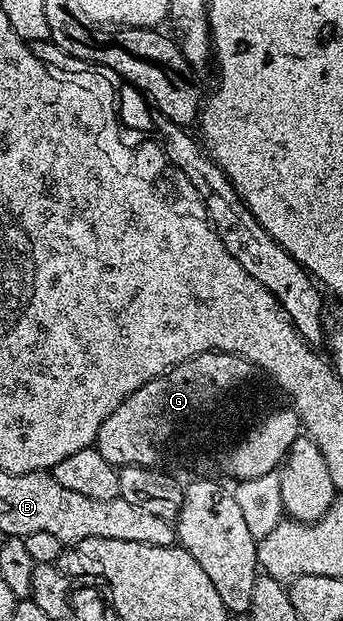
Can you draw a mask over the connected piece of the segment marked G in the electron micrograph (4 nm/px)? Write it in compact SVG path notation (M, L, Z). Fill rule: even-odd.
M203 352L199 356L191 357L190 360L184 360L181 364L174 364L170 371L164 372L164 374L157 376L143 386L139 386L139 390L135 390L135 394L131 394L124 400L113 411L111 418L107 418L107 422L103 422L95 441L97 452L107 462L121 468L148 468L150 470L178 468L181 472L198 472L196 475L201 478L221 478L217 476L226 476L227 479L233 480L232 482L254 480L260 476L270 475L284 461L289 448L297 440L299 421L297 413L293 411L292 407L276 408L273 404L265 404L261 408L260 402L253 400L252 394L249 393L249 379L252 378L253 372L255 373L254 365L250 364L244 356L238 356L235 352Z

